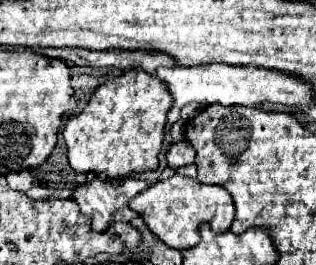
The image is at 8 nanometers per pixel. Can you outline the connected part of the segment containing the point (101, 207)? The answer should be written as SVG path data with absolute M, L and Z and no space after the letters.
M93 179L91 183L83 183L71 191L71 201L81 207L83 215L91 217L93 231L107 231L113 223L123 221L131 223L137 217L133 209L129 209L129 201L147 189L149 185L141 179L123 179L121 183Z

